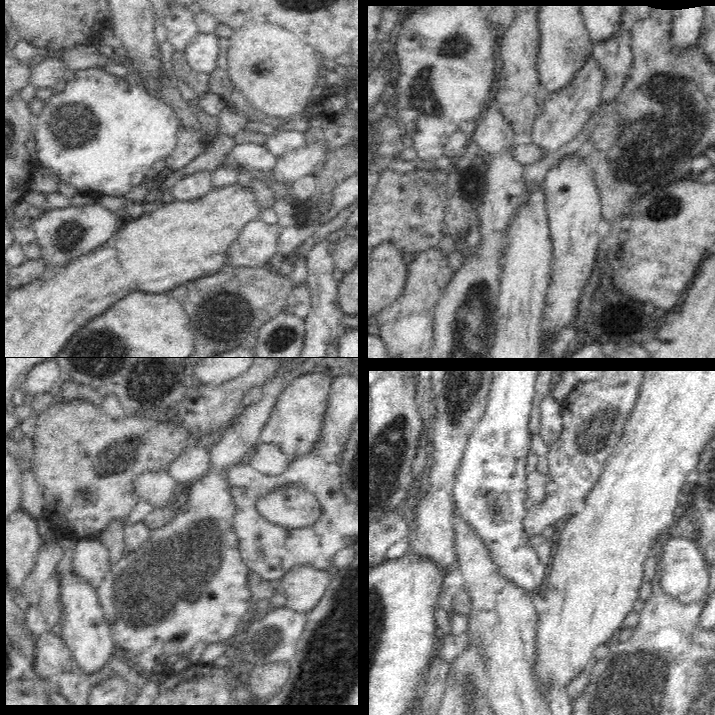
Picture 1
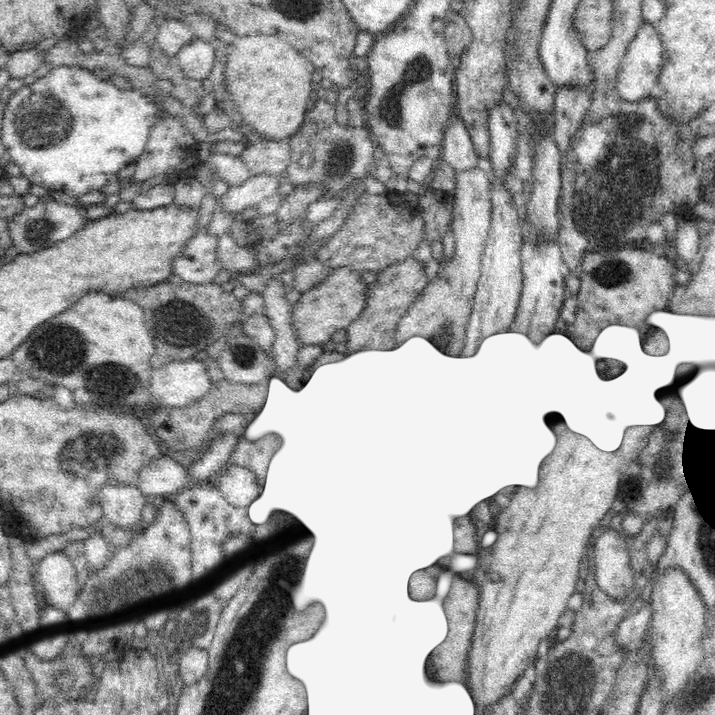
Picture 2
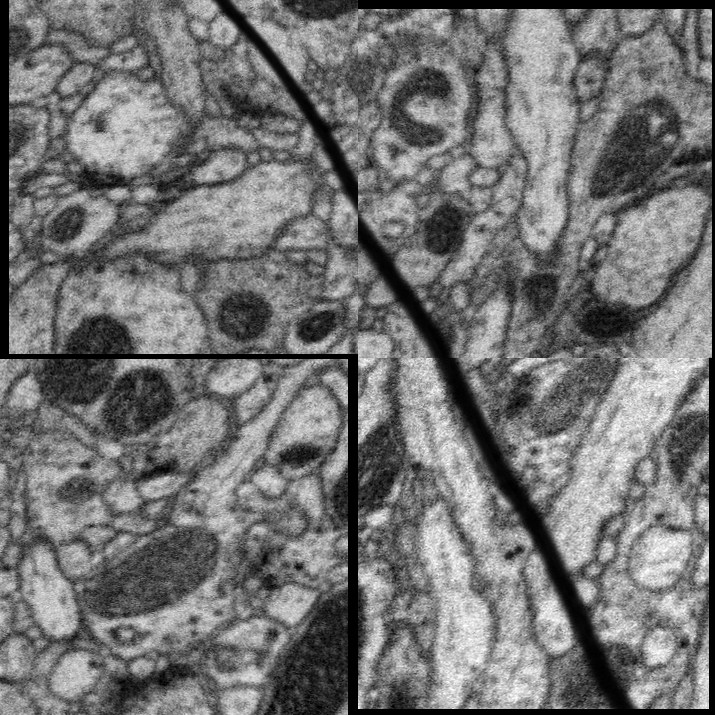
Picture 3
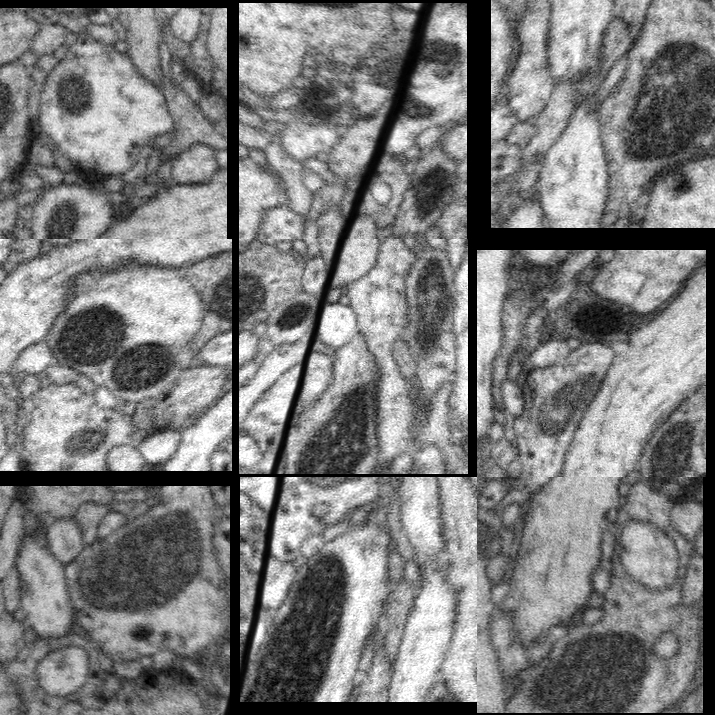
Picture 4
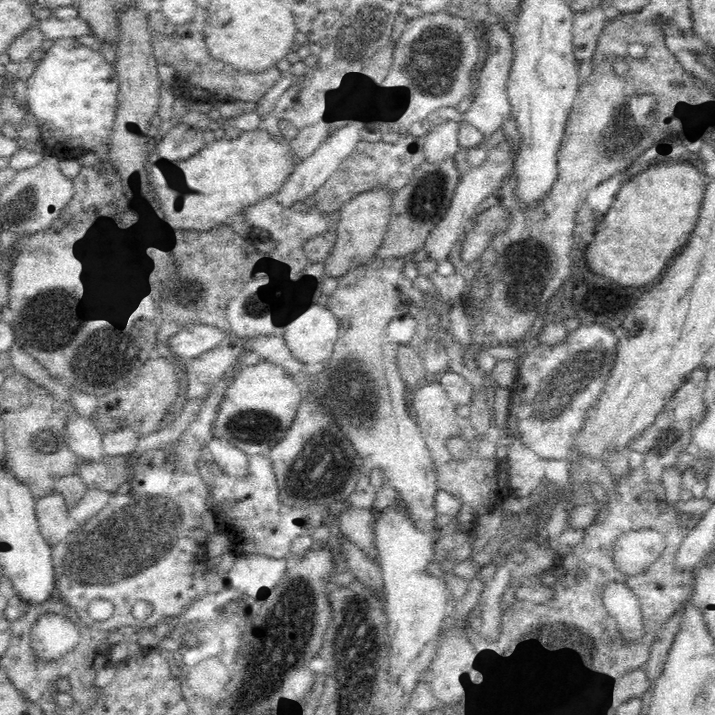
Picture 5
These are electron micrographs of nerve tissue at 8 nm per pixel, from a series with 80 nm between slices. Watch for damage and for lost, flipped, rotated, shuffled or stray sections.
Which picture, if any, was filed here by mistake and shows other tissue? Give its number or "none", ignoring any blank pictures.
none

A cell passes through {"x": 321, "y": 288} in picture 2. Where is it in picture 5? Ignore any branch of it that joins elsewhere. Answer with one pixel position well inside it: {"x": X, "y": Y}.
{"x": 362, "y": 223}

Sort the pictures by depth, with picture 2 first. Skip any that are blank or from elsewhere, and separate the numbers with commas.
2, 1, 4, 3, 5

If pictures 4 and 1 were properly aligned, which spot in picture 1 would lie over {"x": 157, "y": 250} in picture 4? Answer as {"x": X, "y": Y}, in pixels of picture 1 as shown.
{"x": 146, "y": 274}

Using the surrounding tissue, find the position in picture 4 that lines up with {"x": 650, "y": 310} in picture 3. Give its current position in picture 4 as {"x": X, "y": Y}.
{"x": 657, "y": 313}

